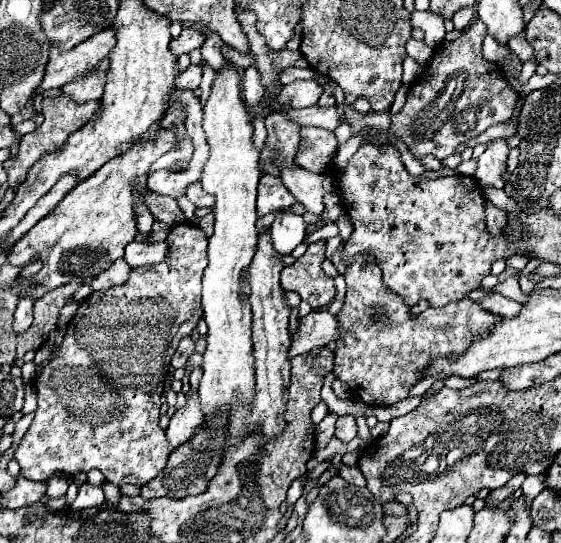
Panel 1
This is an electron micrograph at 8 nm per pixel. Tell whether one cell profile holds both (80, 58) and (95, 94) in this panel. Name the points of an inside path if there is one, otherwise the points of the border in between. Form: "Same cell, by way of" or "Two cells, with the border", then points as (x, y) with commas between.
Two cells, with the border (62, 88), (65, 84), (87, 75), (107, 58)

